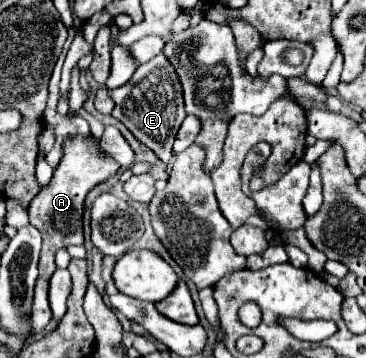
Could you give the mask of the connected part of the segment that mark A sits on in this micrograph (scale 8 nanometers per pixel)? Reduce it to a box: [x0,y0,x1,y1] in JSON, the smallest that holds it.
[28,135,120,335]

